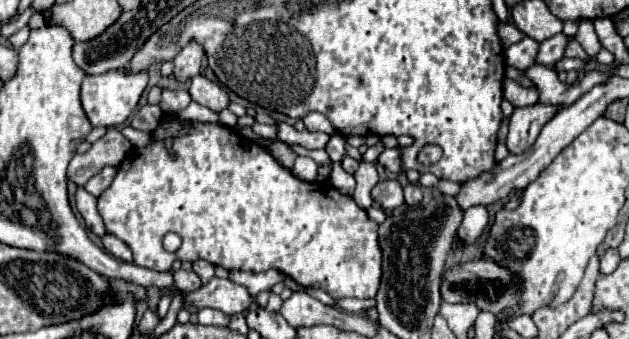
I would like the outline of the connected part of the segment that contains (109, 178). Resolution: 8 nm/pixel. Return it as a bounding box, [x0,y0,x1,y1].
[85,166,115,196]

